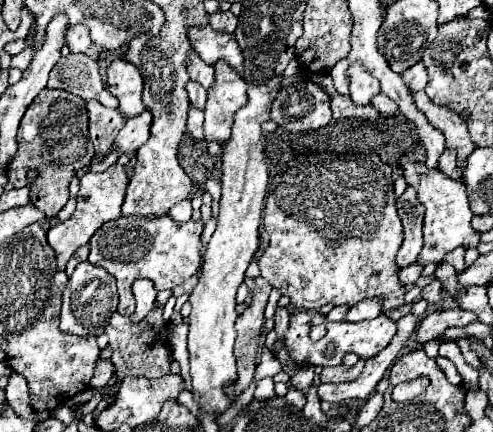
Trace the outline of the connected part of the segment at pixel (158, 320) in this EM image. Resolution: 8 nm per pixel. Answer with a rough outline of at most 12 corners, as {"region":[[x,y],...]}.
{"region":[[163,310],[105,328],[117,378],[169,374]]}

